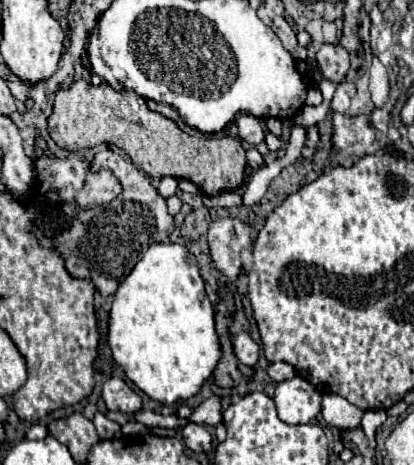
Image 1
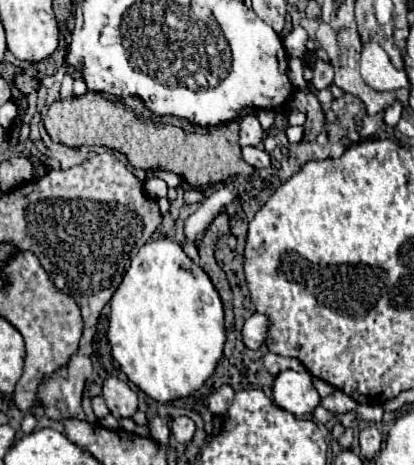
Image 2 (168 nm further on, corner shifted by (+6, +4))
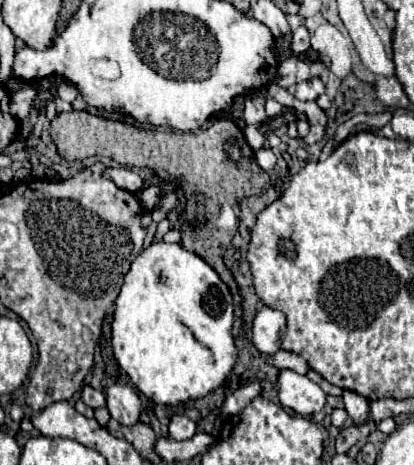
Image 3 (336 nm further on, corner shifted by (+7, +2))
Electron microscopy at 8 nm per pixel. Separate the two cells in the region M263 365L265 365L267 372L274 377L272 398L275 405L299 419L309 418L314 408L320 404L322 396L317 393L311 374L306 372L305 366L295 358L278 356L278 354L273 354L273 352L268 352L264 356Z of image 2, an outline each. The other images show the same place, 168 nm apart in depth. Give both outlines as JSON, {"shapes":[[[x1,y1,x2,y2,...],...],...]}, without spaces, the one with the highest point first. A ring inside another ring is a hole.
{"shapes":[[[268,352,264,356,263,365,265,365,265,369,273,377,277,377,280,372,285,370,296,370,296,372,306,371,305,366,299,360,291,357,278,356,278,354,273,354,273,352]],[[285,370,274,377,272,394,276,406,299,419,309,418,322,398,315,389,311,374,296,370]]]}

